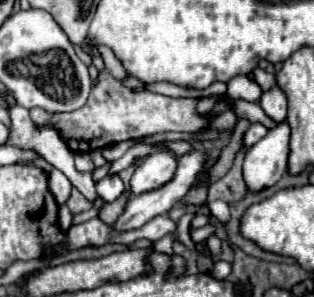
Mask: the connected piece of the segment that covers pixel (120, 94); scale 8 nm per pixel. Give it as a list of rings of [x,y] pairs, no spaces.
[[[108,70],[100,72],[98,86],[92,86],[90,98],[84,108],[70,112],[70,114],[48,114],[46,110],[32,108],[30,116],[36,124],[44,124],[52,120],[56,124],[56,132],[62,136],[66,146],[74,152],[90,152],[96,148],[106,148],[110,144],[138,138],[138,136],[152,136],[152,134],[190,134],[200,130],[208,124],[204,116],[196,114],[196,100],[194,98],[168,98],[162,94],[152,94],[146,90],[132,92],[124,88],[122,82],[110,76]]]

